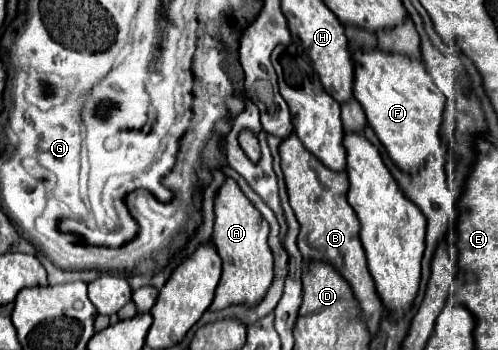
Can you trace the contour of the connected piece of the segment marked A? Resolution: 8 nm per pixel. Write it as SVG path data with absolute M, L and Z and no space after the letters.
M226 179L226 183L216 193L216 225L212 233L212 245L222 259L222 277L216 287L216 297L208 307L210 311L222 311L228 305L256 307L266 297L266 291L274 277L272 253L266 239L268 223L244 197L238 185L232 179Z

